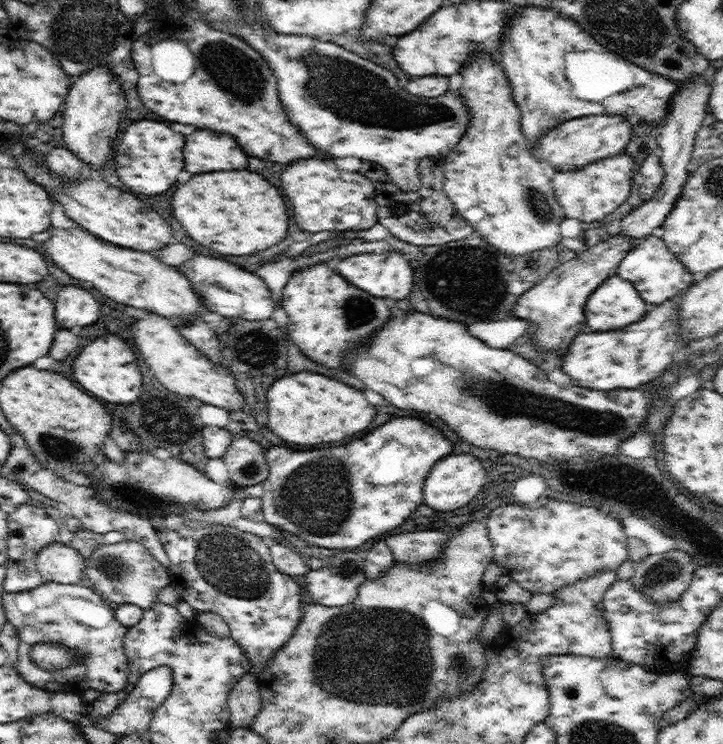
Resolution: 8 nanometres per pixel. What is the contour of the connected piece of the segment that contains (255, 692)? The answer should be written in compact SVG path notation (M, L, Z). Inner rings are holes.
M247 672L228 695L232 728L250 727L262 708L260 685L252 672Z

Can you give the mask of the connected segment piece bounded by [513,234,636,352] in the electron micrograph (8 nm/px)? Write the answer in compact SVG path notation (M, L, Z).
M622 234L610 236L588 250L577 254L576 258L557 266L545 279L529 288L513 308L515 317L520 317L534 325L532 344L543 350L559 352L565 344L573 344L576 335L587 326L585 306L591 295L608 277L615 273L620 261L636 244L634 239Z

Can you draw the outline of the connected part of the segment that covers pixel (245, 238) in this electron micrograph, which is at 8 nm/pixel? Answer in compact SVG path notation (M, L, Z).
M222 170L216 174L192 176L186 184L178 186L172 198L172 210L180 220L180 224L184 226L184 230L188 230L188 234L196 242L220 254L232 254L232 256L254 254L258 250L278 244L280 238L288 234L288 210L284 198L280 196L276 186L272 186L266 178L250 170L232 170L232 172Z

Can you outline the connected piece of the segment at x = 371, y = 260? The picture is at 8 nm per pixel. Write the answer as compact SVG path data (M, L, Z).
M388 252L388 254L356 254L350 258L344 258L336 272L340 276L344 276L350 284L358 286L360 290L366 290L372 296L378 298L406 298L412 292L414 286L414 270L410 266L410 262L406 262L406 258L398 252Z

